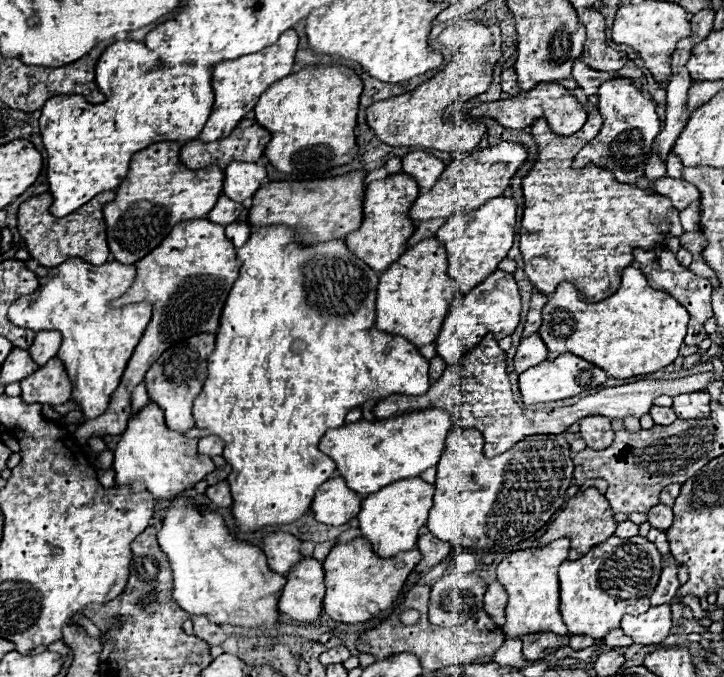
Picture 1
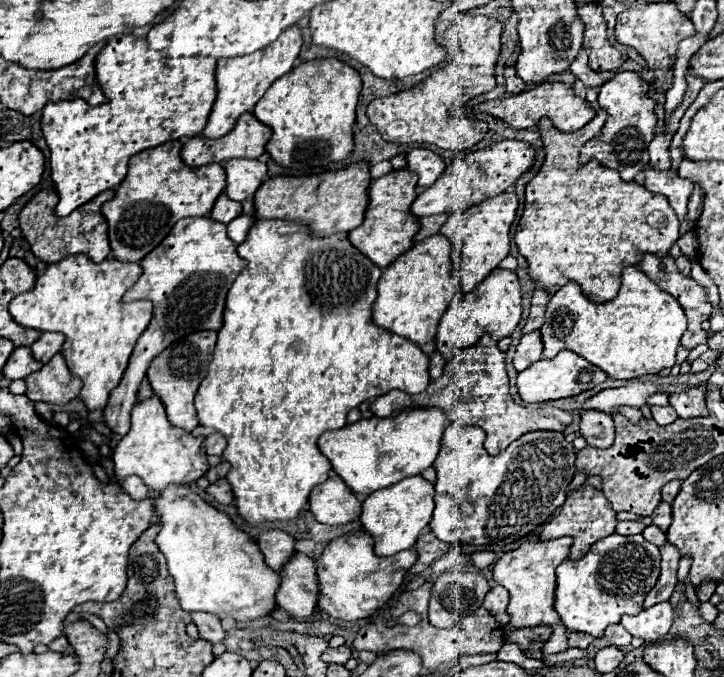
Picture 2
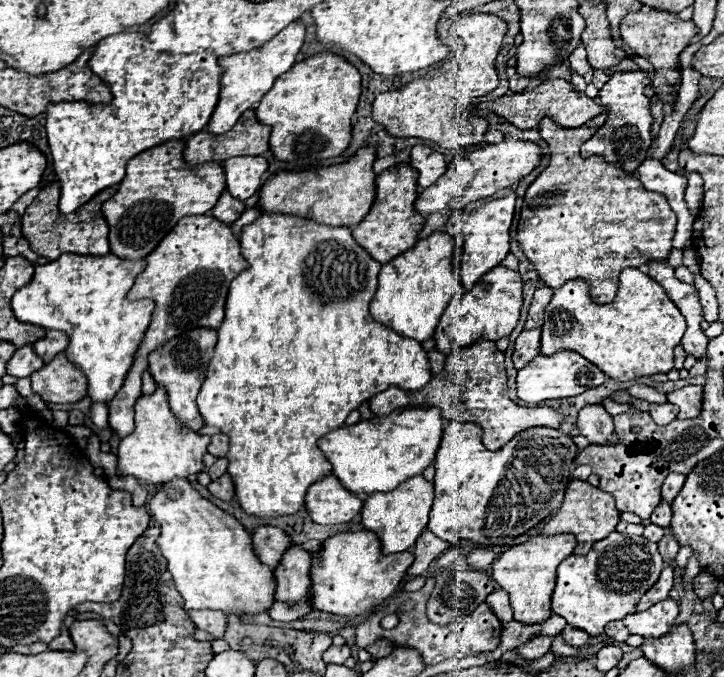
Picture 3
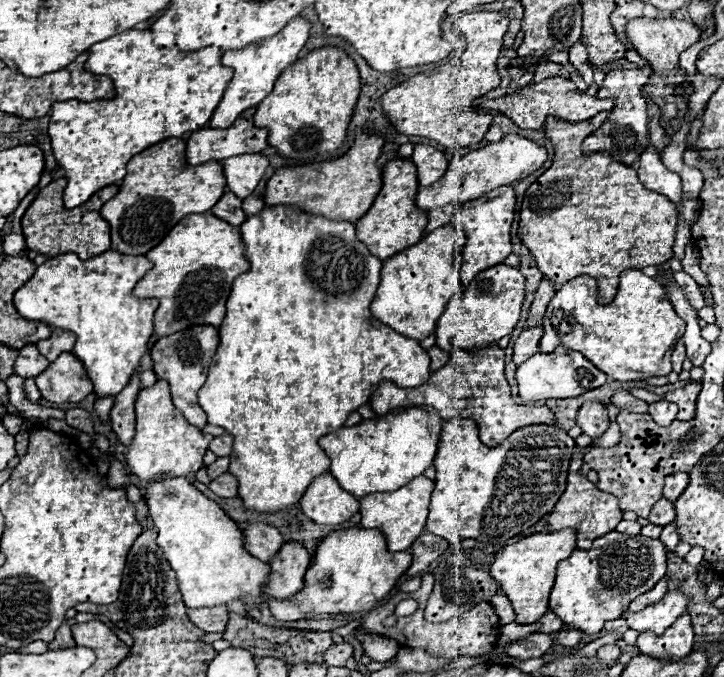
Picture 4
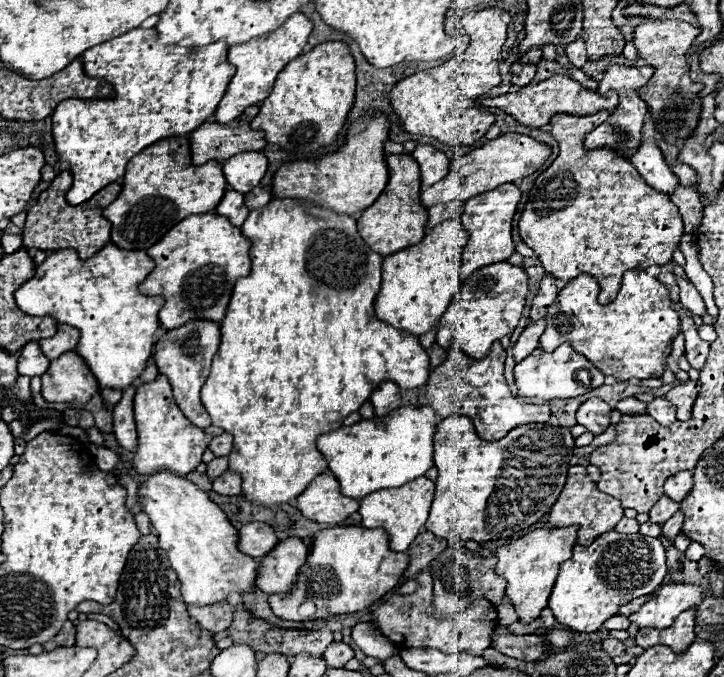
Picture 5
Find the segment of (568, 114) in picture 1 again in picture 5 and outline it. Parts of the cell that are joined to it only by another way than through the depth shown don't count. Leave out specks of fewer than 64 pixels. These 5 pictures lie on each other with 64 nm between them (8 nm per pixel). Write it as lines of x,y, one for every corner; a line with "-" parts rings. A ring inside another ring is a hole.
554,74
552,78
546,78
538,84
528,84
524,88
520,88
518,92
510,92
498,98
487,98
481,102
482,106
494,106
494,108
502,108
506,114
510,114
516,122
530,126
530,128
542,128
550,122
550,118
554,114
596,114
600,110
614,110
618,106
618,94
614,94
612,90
606,94
598,94
592,90
582,88
580,82
576,82
572,76
568,74

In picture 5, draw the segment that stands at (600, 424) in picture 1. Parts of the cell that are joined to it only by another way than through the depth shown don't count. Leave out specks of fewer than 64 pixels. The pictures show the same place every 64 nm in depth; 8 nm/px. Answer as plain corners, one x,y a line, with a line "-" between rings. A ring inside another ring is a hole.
590,398
578,408
576,420
578,420
578,424
586,426
588,432
598,436
610,426
610,412
612,412
612,408
604,400

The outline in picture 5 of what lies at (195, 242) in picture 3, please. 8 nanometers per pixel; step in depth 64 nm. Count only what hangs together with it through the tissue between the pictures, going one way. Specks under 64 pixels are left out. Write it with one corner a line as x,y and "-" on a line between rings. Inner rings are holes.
214,212
184,218
158,244
150,246
148,256
156,262
156,268
140,284
140,292
166,298
158,312
160,326
170,330
198,318
222,322
236,280
250,274
250,248
252,242
242,230
-
136,386
126,388
122,400
114,408
114,436
116,436
118,444
130,452
134,452
138,448
136,424
134,424
134,414
132,414
134,390
136,390

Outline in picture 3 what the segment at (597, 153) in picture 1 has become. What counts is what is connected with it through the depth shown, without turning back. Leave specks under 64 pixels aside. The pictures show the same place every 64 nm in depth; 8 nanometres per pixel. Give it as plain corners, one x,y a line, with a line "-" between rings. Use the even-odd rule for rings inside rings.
636,70
636,72
614,72
610,80
602,86
598,92
600,104
608,106
608,120
604,126
582,144
582,158
590,158
594,154
604,156
606,162
612,162
620,168
624,168
628,174
636,172
636,168
646,160
648,148
652,144
652,114
648,110
650,100
644,96
644,88
650,84
648,72

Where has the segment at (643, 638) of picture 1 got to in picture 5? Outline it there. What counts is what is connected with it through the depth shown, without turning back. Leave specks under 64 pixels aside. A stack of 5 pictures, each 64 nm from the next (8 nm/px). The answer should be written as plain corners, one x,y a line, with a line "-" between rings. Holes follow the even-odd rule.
672,582
672,584
662,584
654,598
650,598
638,612
632,612
628,618
630,622
642,626
656,626
656,628
666,628
674,622
674,618
692,606
698,606
706,598
706,588
698,584
682,584
682,582

